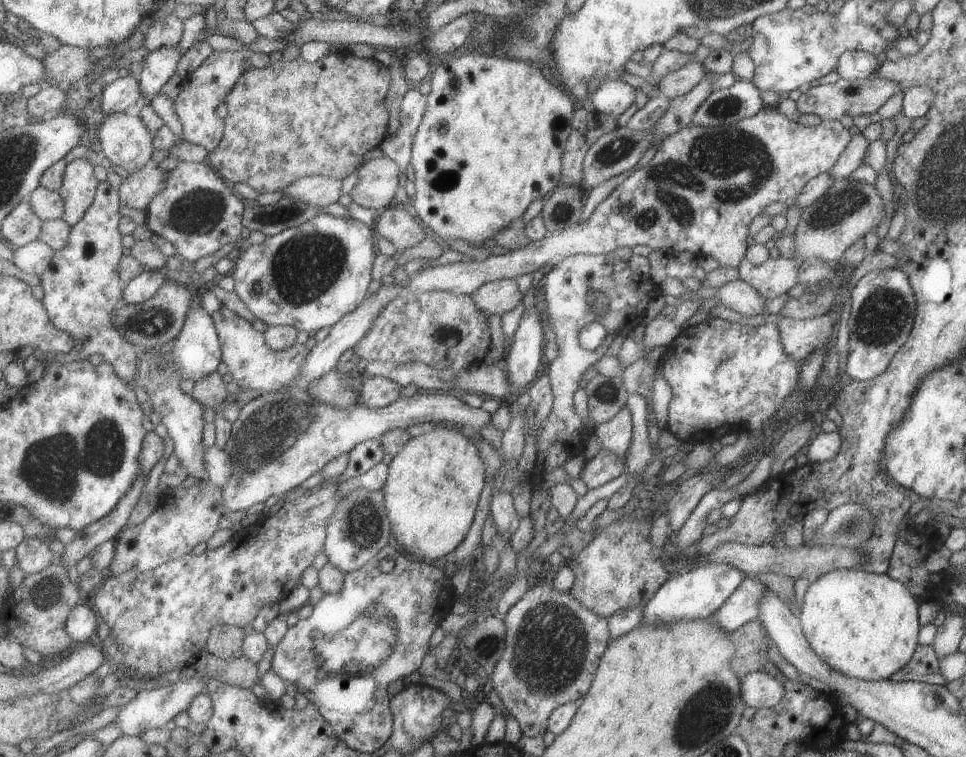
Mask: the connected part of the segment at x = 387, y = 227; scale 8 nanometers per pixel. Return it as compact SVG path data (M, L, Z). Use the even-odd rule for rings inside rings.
M405 206L389 208L376 218L374 229L377 237L389 240L397 251L419 246L429 235L424 224Z

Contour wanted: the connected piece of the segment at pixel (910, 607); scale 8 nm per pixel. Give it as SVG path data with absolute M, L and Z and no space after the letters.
M836 569L820 575L807 586L798 620L810 648L829 668L849 676L876 682L889 679L911 660L918 646L918 613L920 601L915 599L897 580L884 574L862 569Z

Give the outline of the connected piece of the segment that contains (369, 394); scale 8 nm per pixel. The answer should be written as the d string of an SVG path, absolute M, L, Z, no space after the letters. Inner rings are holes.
M369 377L362 386L361 403L371 409L385 408L397 402L403 386L384 377Z

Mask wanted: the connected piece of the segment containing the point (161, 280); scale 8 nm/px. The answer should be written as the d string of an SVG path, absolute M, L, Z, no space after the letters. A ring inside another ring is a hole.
M147 270L126 285L123 301L128 304L147 302L149 298L153 298L157 294L157 290L168 280L165 270Z

